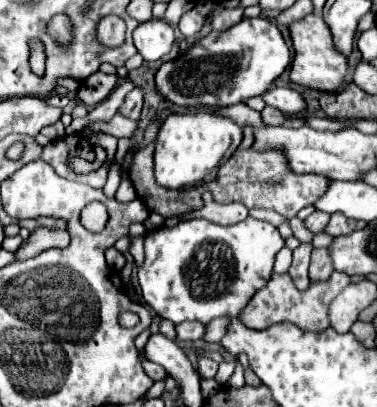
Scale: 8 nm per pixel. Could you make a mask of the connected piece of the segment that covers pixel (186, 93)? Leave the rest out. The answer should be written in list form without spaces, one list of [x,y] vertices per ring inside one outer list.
[[[243,18],[223,32],[211,32],[197,40],[187,52],[165,62],[155,74],[157,94],[183,108],[221,108],[247,102],[269,90],[287,68],[291,56],[285,38],[271,20]]]

